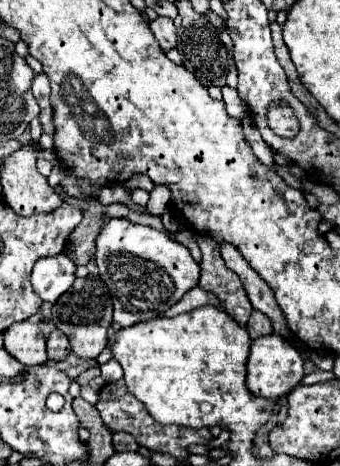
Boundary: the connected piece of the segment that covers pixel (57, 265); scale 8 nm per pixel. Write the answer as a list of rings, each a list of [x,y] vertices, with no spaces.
[[[65,254],[41,258],[31,272],[33,290],[41,296],[41,300],[55,302],[75,282],[75,270],[75,262]]]

